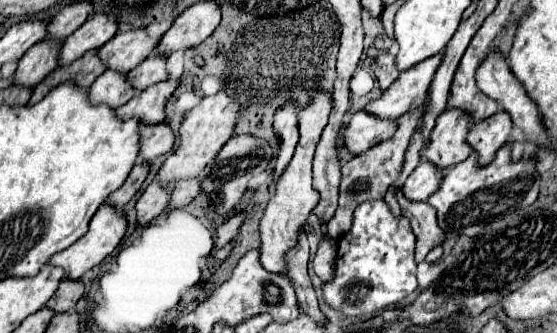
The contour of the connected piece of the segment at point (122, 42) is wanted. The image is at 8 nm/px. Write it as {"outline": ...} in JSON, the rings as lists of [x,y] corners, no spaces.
{"outline":[[[135,28],[115,34],[107,44],[99,48],[99,56],[107,64],[107,68],[129,72],[149,54],[153,54],[157,44],[159,38],[149,38],[145,28]]]}

